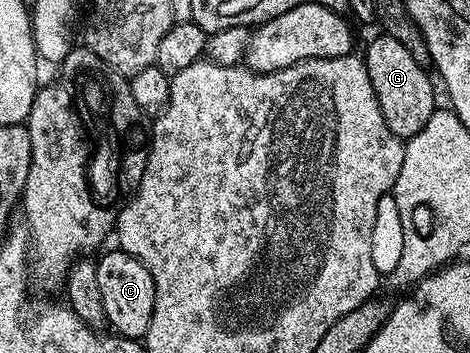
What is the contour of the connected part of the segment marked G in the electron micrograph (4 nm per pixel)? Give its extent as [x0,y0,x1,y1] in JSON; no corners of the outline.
[365,32,437,139]

